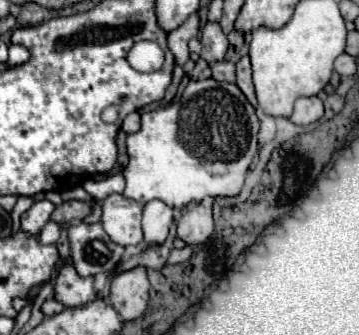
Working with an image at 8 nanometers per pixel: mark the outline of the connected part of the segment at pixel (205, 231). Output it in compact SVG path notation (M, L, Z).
M195 204L189 208L177 222L177 236L185 244L203 244L213 234L213 216L211 208Z

